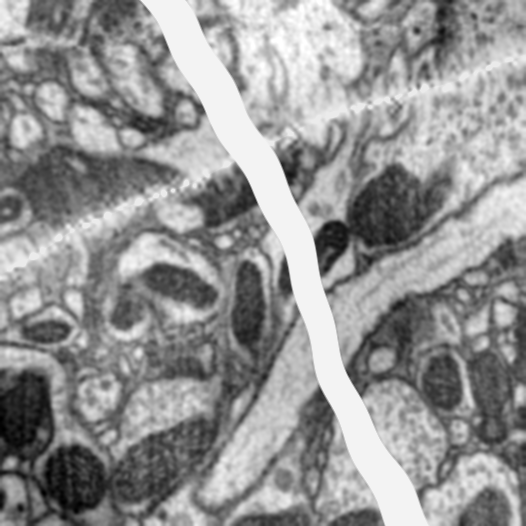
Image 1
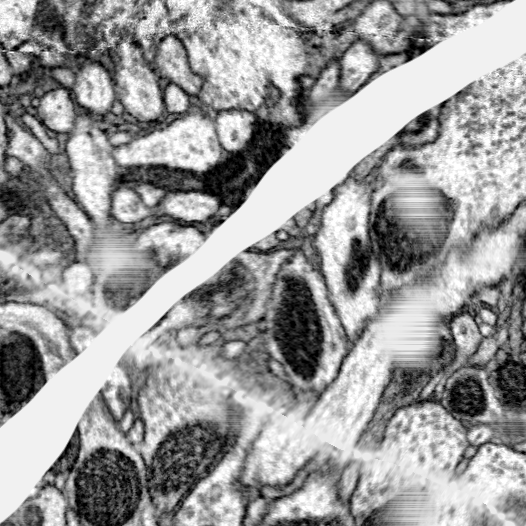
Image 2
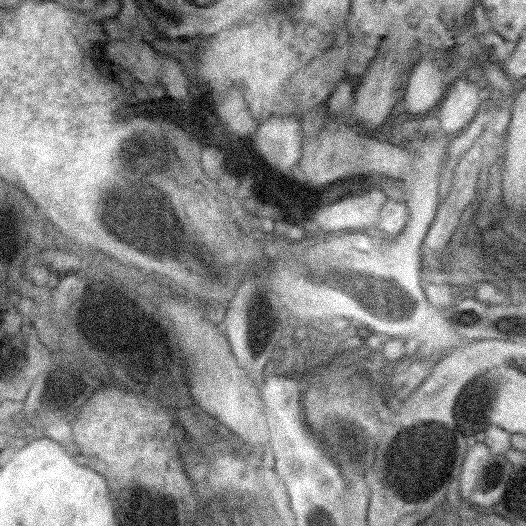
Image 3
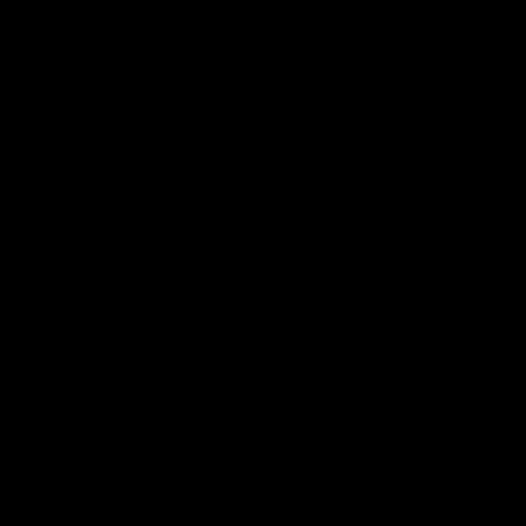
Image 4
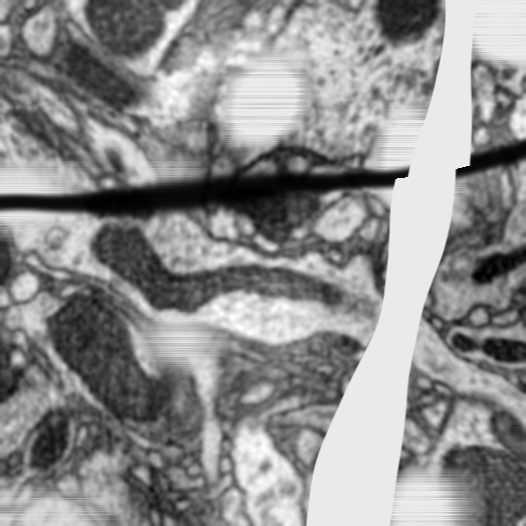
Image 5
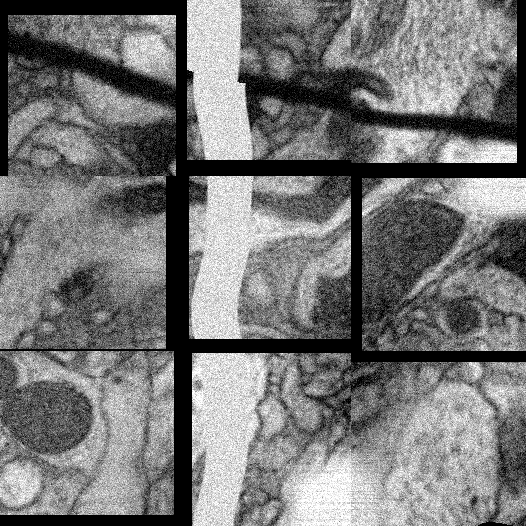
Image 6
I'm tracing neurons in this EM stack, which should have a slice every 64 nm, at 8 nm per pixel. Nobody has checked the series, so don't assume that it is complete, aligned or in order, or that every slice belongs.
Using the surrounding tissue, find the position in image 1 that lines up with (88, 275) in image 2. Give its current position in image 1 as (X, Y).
(86, 299)

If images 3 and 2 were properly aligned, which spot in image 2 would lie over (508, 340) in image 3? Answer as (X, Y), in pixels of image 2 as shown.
(1, 305)

